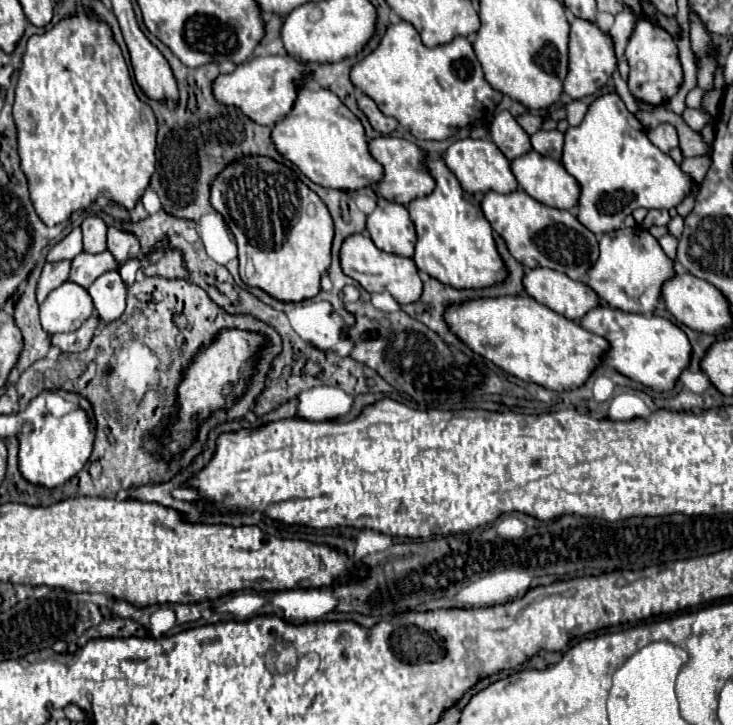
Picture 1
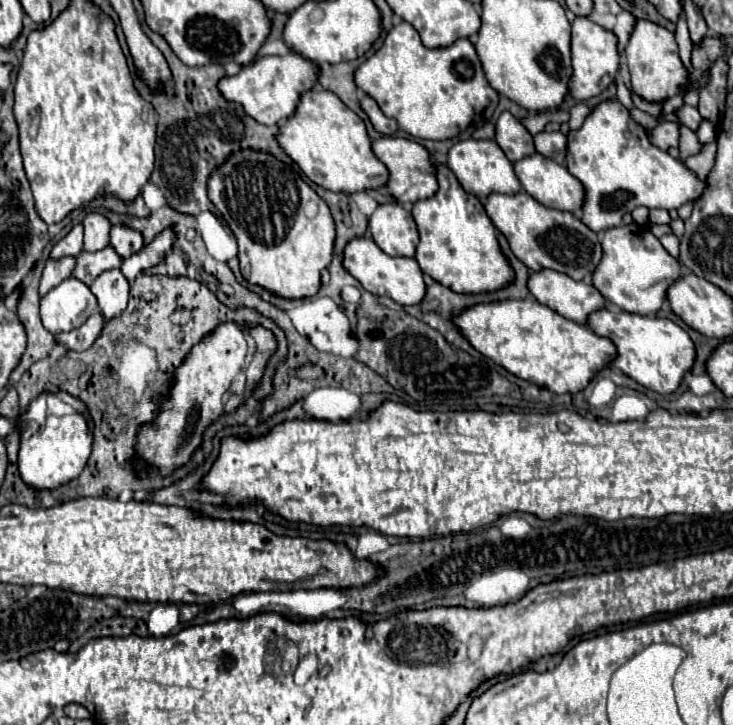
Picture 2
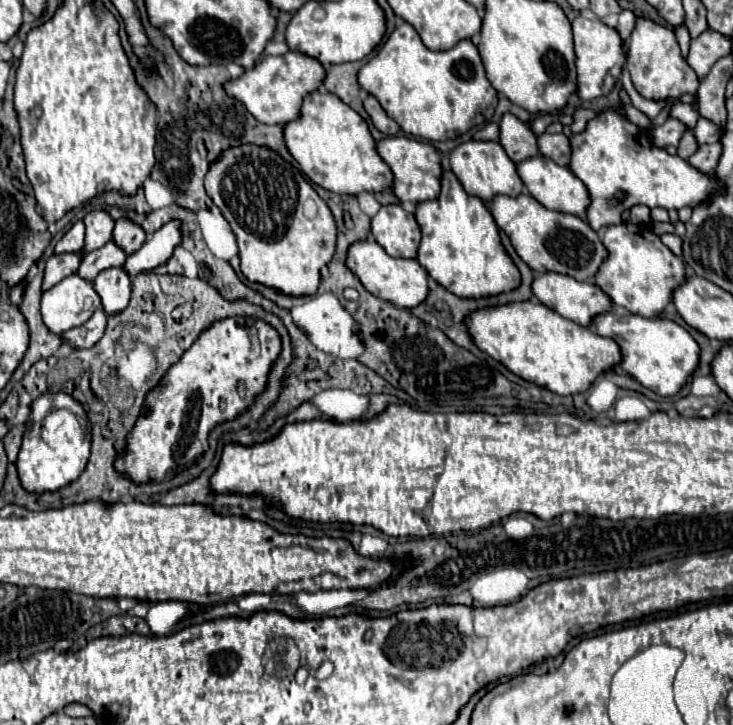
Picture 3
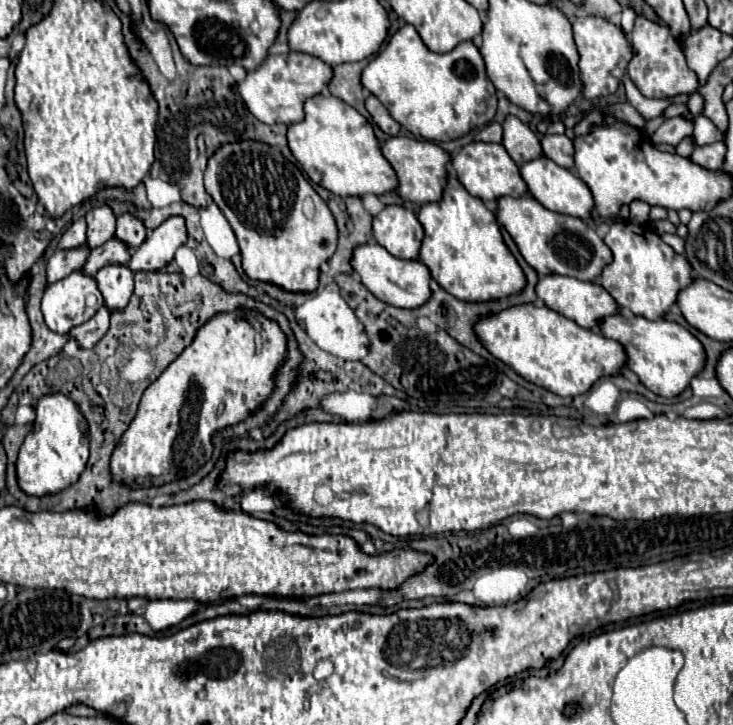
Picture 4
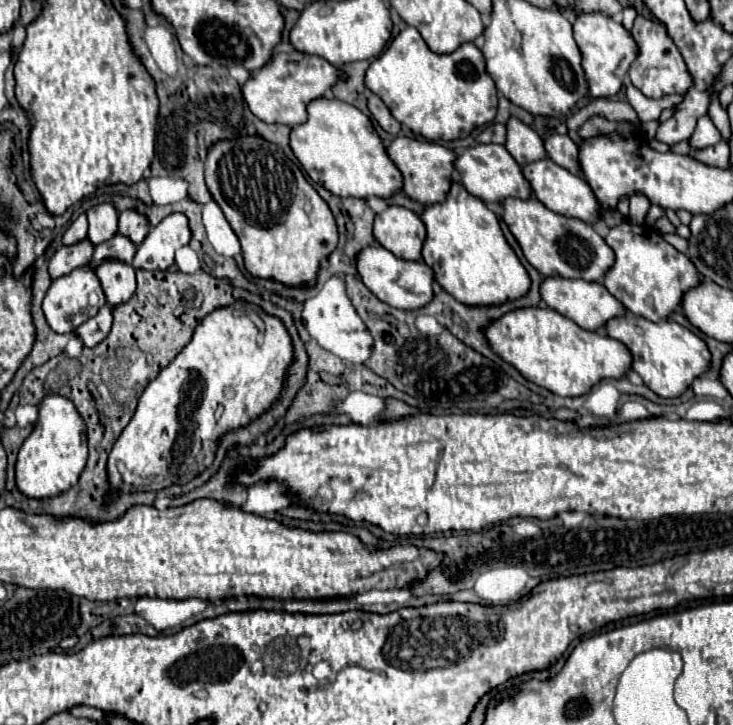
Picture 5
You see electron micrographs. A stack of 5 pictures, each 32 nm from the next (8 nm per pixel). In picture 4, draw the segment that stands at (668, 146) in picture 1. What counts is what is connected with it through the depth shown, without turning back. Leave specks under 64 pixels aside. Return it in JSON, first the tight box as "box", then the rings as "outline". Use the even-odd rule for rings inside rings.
{"box":[652,118,692,146],"outline":[[[668,118],[652,136],[654,144],[672,144],[676,146],[684,136],[692,134],[692,122],[684,118]]]}

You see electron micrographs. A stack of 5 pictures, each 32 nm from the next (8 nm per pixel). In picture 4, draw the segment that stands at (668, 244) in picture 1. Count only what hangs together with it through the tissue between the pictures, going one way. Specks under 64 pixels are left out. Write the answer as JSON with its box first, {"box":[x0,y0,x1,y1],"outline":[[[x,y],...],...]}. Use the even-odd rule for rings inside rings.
{"box":[662,234,684,254],"outline":[[[662,234],[662,240],[676,252],[676,254],[684,254],[684,240],[676,234]]]}

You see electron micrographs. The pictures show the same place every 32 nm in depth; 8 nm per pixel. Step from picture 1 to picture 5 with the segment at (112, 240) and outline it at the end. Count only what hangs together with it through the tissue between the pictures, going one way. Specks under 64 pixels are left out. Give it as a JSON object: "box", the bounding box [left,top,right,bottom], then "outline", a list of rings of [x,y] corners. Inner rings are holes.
{"box":[118,210,150,246],"outline":[[[126,210],[118,218],[118,234],[124,236],[124,238],[128,238],[130,242],[134,242],[136,246],[142,244],[142,240],[148,234],[148,230],[150,230],[150,226],[144,220],[144,216],[140,216],[134,210]]]}

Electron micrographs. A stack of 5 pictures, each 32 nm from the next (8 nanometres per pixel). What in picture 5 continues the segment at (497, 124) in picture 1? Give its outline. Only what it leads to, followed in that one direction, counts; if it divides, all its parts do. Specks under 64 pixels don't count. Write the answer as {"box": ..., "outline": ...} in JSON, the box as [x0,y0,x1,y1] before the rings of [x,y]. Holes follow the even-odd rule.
{"box":[504,118,546,166],"outline":[[[510,118],[506,122],[506,144],[504,146],[520,166],[526,166],[546,156],[540,134],[536,134],[530,126],[522,124],[518,118]]]}

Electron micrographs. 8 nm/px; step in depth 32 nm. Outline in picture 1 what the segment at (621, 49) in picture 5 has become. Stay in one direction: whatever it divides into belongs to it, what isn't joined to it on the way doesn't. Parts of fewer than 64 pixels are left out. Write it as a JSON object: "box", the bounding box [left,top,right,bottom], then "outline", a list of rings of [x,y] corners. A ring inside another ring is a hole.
{"box":[562,18,616,100],"outline":[[[576,18],[570,24],[568,74],[566,74],[566,78],[562,82],[564,94],[568,94],[574,100],[592,96],[594,92],[598,92],[606,84],[606,80],[612,76],[614,68],[616,68],[616,58],[614,58],[614,52],[612,52],[612,40],[608,40],[608,36],[602,34],[598,26]]]}

